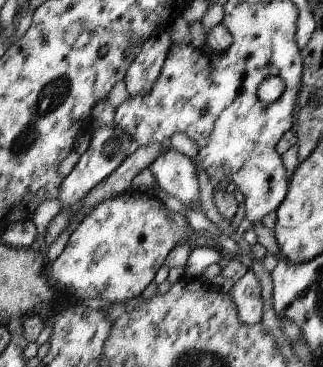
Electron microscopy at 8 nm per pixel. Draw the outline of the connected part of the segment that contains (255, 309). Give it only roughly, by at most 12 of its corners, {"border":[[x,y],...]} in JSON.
{"border":[[248,271],[230,293],[239,319],[262,323],[261,283]]}

